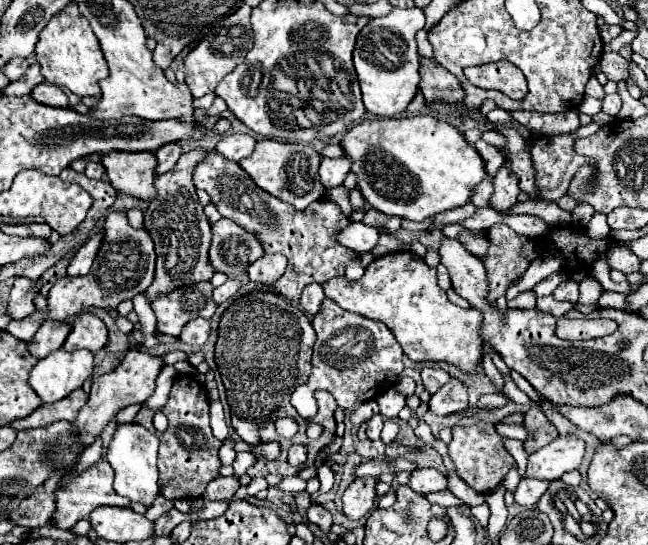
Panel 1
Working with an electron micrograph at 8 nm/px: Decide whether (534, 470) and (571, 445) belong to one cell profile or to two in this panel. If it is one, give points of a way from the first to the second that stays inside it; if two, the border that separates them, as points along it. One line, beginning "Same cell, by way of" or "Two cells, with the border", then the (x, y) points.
Same cell, by way of (537, 473), (553, 462)

